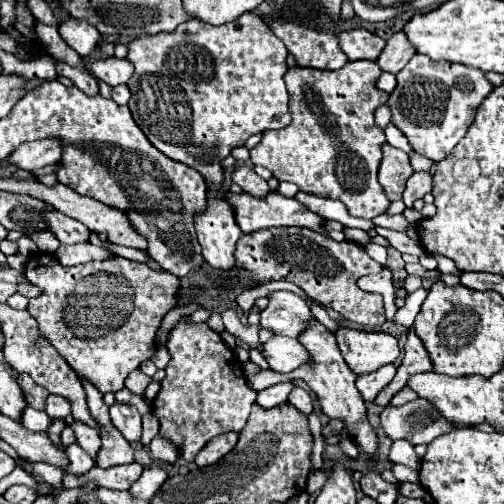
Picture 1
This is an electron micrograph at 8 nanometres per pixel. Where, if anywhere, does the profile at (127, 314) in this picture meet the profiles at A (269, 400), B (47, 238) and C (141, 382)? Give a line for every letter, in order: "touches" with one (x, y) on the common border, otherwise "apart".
A: apart
B: touches (46, 251)
C: touches (129, 374)

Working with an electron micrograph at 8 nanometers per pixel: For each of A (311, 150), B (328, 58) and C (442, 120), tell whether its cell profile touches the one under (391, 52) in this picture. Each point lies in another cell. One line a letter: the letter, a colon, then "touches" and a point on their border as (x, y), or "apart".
A: touches (378, 66)
B: apart
C: touches (405, 64)

